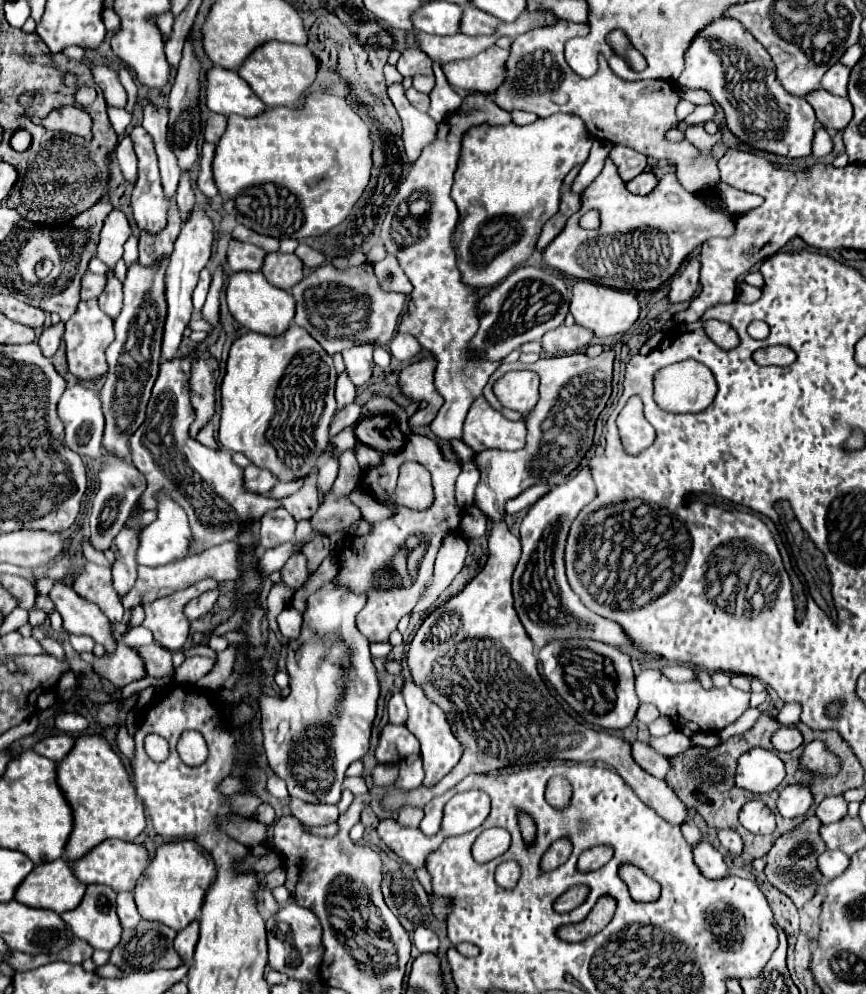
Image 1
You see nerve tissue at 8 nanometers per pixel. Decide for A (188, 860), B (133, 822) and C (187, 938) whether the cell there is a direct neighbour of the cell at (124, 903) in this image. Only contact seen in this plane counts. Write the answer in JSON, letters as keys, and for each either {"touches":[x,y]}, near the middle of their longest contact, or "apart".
{"A":{"touches":[136,905]},"B":"apart","C":"apart"}

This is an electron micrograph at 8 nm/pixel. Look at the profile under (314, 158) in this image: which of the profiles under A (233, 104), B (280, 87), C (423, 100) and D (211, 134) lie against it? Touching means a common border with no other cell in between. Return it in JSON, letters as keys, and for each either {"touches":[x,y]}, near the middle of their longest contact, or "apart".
{"A":{"touches":[247,116]},"B":{"touches":[284,106]},"C":"apart","D":{"touches":[225,130]}}

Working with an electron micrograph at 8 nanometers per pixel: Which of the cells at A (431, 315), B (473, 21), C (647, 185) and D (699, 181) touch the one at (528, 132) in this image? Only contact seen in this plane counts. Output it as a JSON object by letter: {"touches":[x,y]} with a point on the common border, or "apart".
{"A":{"touches":[456,204]},"B":"apart","C":"apart","D":{"touches":[573,114]}}

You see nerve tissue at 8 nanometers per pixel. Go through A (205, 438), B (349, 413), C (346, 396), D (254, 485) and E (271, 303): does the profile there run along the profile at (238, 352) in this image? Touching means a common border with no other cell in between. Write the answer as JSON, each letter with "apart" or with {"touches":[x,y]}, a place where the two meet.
{"A":{"touches":[217,440]},"B":{"touches":[330,423]},"C":{"touches":[334,391]},"D":{"touches":[265,469]},"E":{"touches":[268,335]}}

